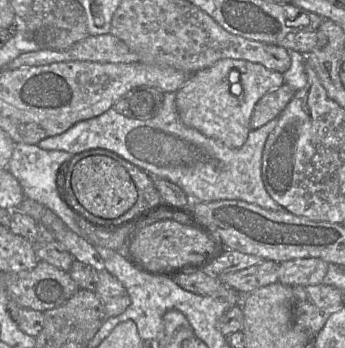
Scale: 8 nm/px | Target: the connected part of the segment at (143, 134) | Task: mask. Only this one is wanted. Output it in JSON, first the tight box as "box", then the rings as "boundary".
{"box":[37,93,283,211],"boundary":[[[164,93],[163,105],[154,118],[130,119],[113,107],[92,119],[80,121],[62,134],[47,137],[37,145],[44,150],[60,150],[76,155],[91,149],[107,149],[141,168],[148,174],[178,185],[191,201],[213,202],[241,200],[271,211],[283,209],[266,191],[262,181],[262,155],[278,117],[251,130],[245,144],[231,149],[184,125],[178,115],[176,93]]]}

